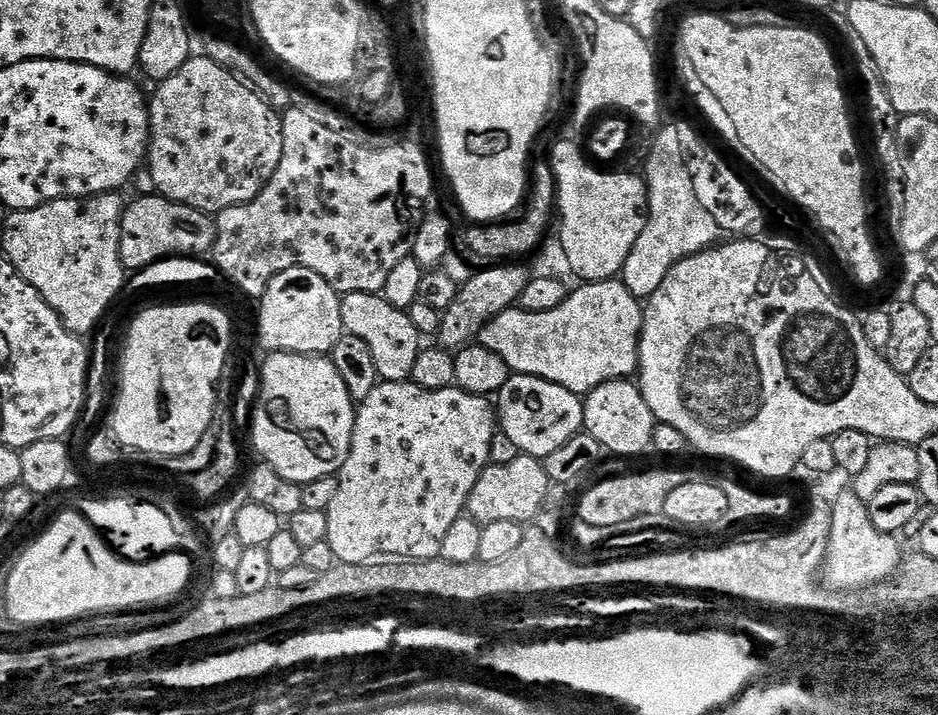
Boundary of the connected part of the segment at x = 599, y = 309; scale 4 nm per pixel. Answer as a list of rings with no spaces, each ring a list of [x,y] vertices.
[[[619,278],[584,282],[565,295],[554,310],[526,312],[519,306],[507,308],[480,331],[478,343],[494,350],[513,373],[537,376],[577,394],[593,392],[602,382],[626,380],[637,375],[640,366],[640,331],[644,321],[641,301],[632,296]]]

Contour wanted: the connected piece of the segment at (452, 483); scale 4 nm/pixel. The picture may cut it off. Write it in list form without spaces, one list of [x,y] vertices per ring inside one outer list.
[[[380,382],[374,390],[370,390],[370,398],[359,401],[356,410],[356,425],[352,431],[350,454],[346,462],[340,467],[339,476],[334,490],[334,502],[330,502],[326,518],[328,531],[328,545],[334,550],[337,561],[342,564],[366,564],[377,558],[399,558],[401,560],[434,560],[442,550],[442,538],[450,531],[450,526],[458,522],[458,518],[465,515],[468,507],[470,490],[474,482],[488,467],[490,458],[490,442],[494,442],[498,431],[498,412],[493,401],[486,396],[475,396],[464,392],[458,387],[446,390],[422,390],[411,382]]]

